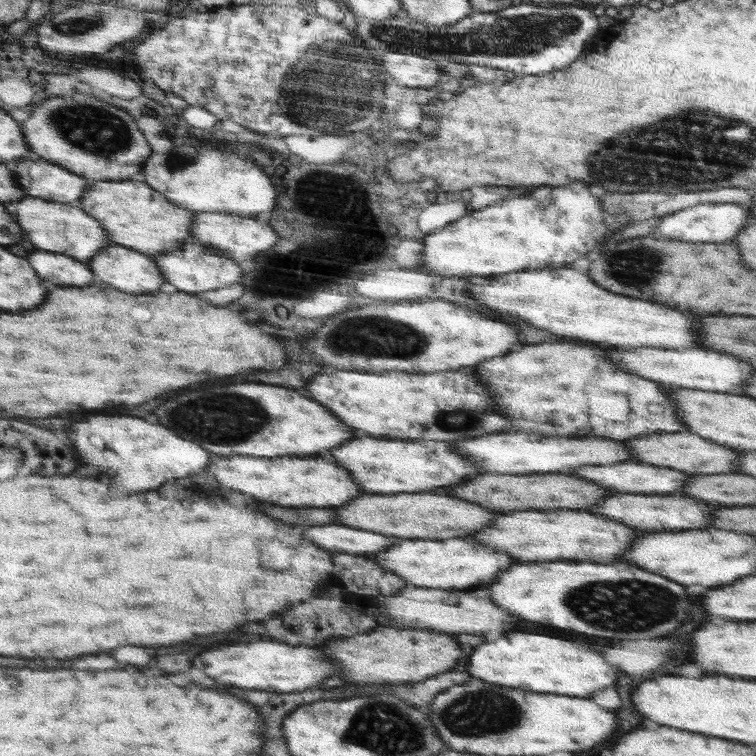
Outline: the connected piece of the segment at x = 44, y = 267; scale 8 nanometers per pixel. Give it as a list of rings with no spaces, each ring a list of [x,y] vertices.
[[[36,249],[28,258],[40,277],[54,280],[60,286],[90,286],[99,280],[88,262],[77,260],[69,254]]]

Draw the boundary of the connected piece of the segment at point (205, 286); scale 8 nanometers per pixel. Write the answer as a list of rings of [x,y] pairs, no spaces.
[[[187,241],[178,250],[161,254],[157,261],[164,279],[166,281],[170,279],[170,290],[178,288],[178,291],[184,292],[208,292],[208,290],[216,290],[230,286],[230,284],[236,284],[242,278],[242,268],[234,260],[212,252],[212,249],[199,242]]]

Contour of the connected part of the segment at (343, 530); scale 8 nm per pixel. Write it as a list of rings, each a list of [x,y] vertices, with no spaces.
[[[314,526],[308,528],[306,532],[308,540],[314,540],[314,544],[322,544],[330,550],[336,552],[350,552],[350,554],[372,555],[372,552],[386,550],[394,544],[400,542],[399,538],[376,534],[376,532],[366,532],[358,528],[348,528],[348,526]]]

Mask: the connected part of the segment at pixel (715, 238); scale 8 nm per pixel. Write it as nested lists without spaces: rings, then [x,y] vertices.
[[[730,202],[728,204],[698,204],[673,214],[662,215],[652,236],[662,237],[665,240],[678,238],[684,242],[724,242],[734,238],[746,226],[748,218],[750,218],[750,212],[743,204],[730,204]]]

